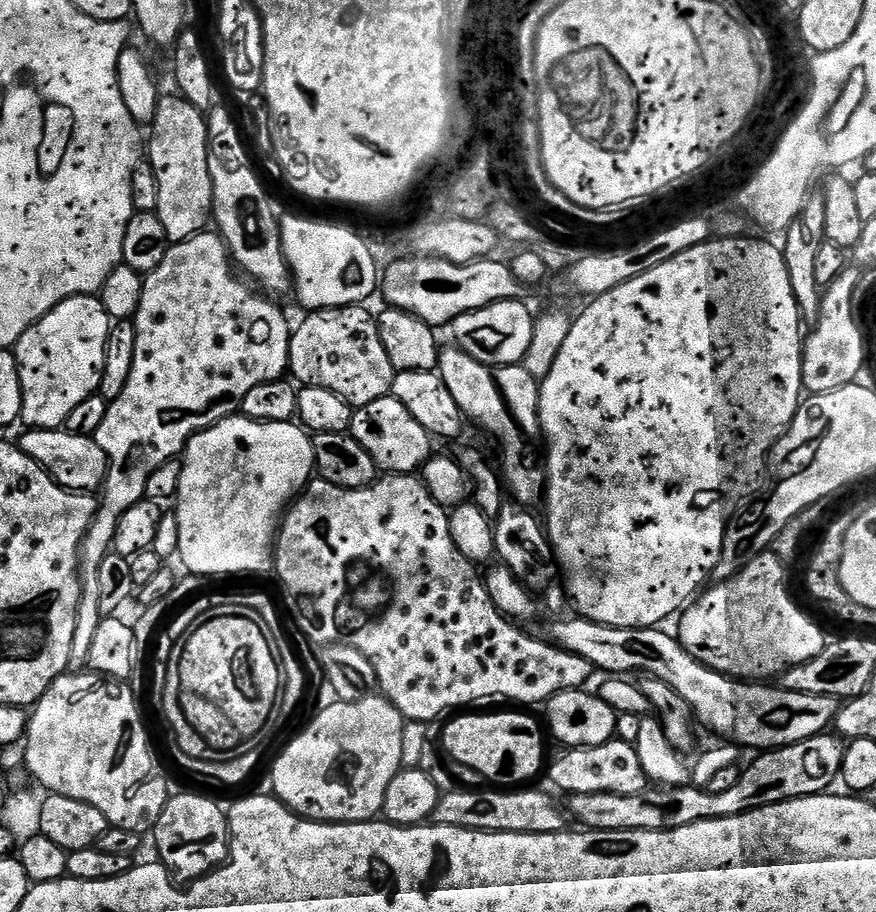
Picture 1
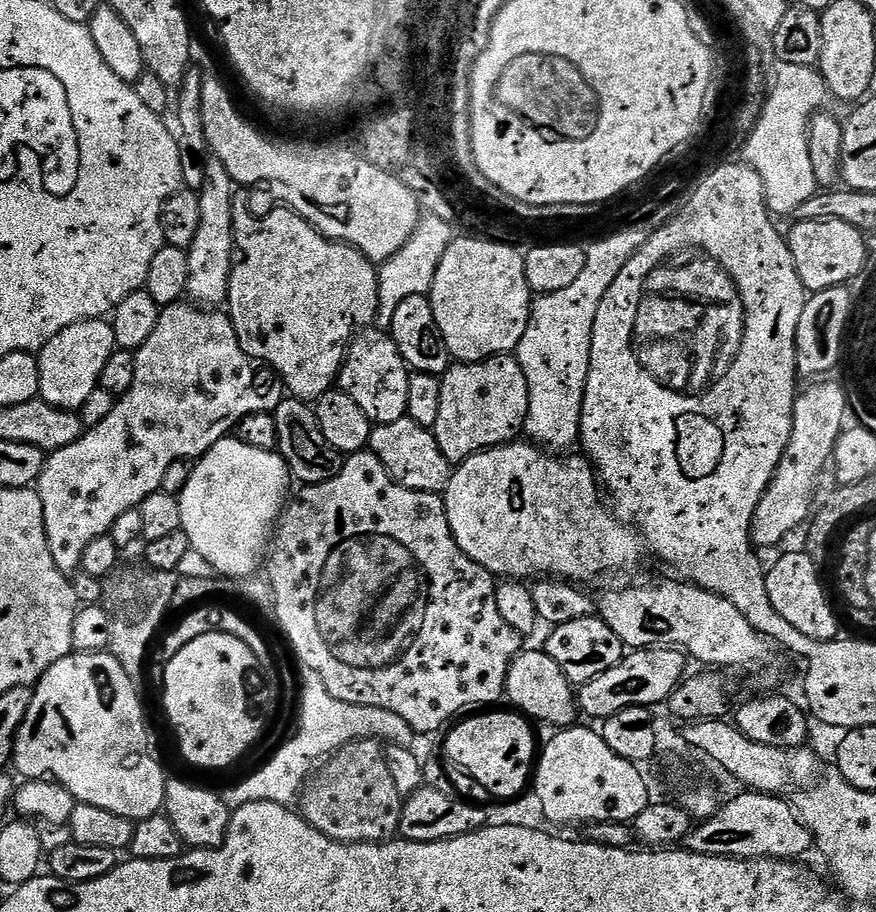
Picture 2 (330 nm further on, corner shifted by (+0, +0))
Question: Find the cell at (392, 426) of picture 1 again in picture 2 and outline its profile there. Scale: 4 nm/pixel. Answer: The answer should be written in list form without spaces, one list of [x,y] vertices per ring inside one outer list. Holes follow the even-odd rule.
[[[407,418],[375,425],[372,429],[370,450],[383,462],[384,469],[410,490],[440,494],[452,476],[453,465],[442,454],[435,431],[418,426],[418,422]]]

